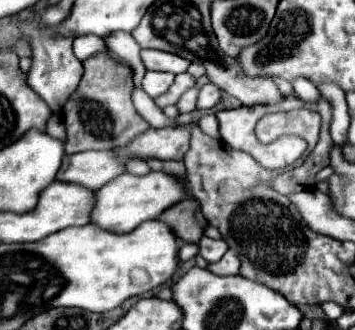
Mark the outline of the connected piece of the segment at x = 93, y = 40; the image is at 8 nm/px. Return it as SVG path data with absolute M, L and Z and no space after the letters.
M80 35L80 37L74 39L74 55L76 55L80 61L84 61L86 57L92 57L92 55L96 55L96 53L108 53L108 57L112 57L112 59L124 63L122 59L118 59L118 57L104 45L102 37L98 37L98 35Z

